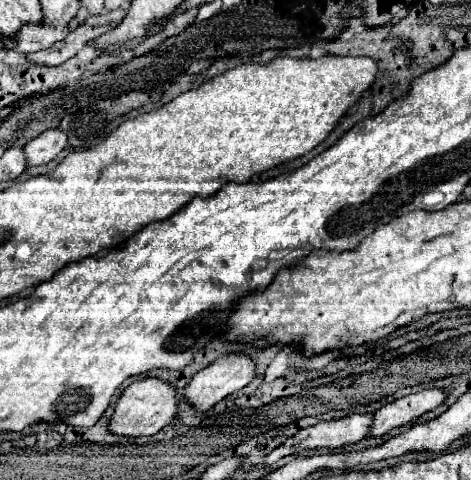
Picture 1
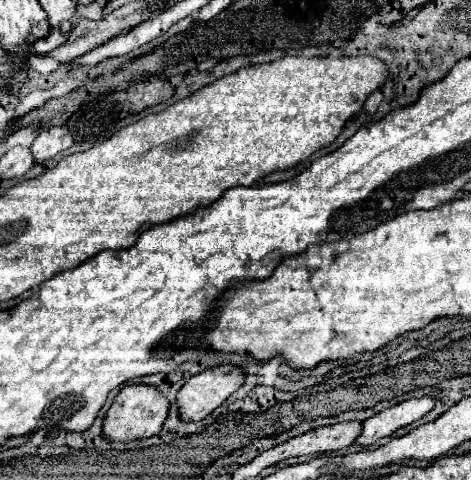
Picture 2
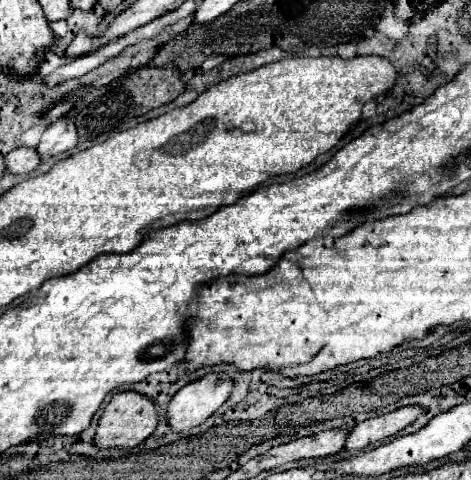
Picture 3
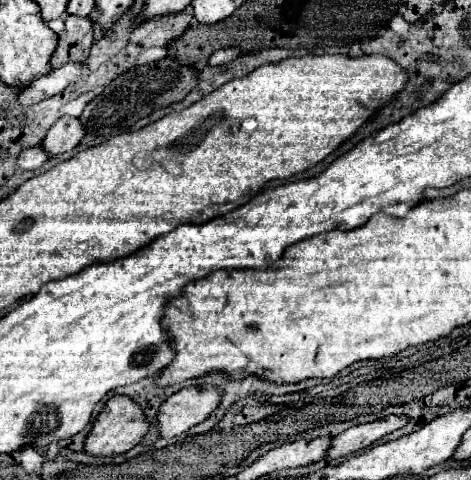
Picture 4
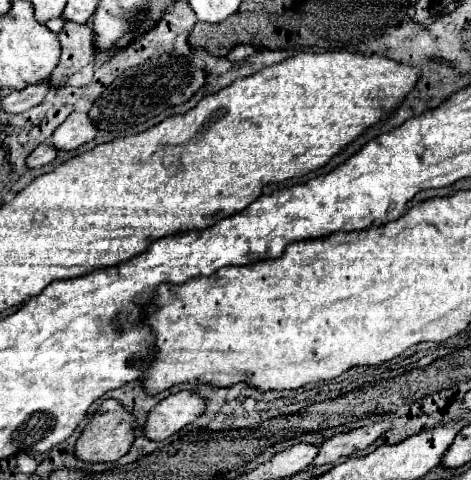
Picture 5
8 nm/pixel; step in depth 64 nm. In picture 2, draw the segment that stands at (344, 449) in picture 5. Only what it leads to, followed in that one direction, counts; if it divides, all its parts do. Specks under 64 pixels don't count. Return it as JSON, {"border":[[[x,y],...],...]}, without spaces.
{"border":[[[422,396],[422,398],[410,398],[406,402],[394,404],[378,414],[374,414],[372,418],[368,418],[364,422],[364,430],[358,436],[356,444],[368,446],[374,444],[376,440],[394,434],[396,430],[400,430],[402,426],[408,426],[416,420],[420,420],[426,412],[430,412],[436,404],[436,396]]]}

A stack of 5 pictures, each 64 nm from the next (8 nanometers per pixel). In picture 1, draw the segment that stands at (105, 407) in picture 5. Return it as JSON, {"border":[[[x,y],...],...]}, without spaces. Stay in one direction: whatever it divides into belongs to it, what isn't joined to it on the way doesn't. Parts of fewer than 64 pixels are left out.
{"border":[[[140,378],[134,380],[120,396],[116,410],[110,418],[110,430],[120,436],[154,436],[164,426],[168,426],[178,412],[182,396],[178,394],[176,386],[164,382],[160,378]]]}

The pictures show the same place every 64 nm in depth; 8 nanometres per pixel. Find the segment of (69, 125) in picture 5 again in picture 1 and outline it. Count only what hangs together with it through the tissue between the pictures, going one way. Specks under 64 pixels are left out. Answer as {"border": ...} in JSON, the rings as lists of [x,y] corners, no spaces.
{"border":[[[46,130],[32,138],[24,146],[26,154],[26,166],[42,166],[54,160],[66,146],[66,134],[62,130]]]}

